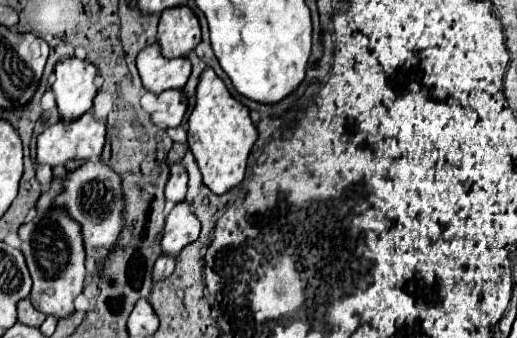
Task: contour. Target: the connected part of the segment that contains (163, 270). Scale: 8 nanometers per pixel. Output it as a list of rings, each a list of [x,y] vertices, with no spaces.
[[[162,255],[162,257],[156,261],[154,271],[152,271],[154,283],[156,283],[156,281],[162,281],[162,279],[166,279],[166,277],[170,277],[172,271],[174,271],[174,257],[166,257],[166,255]]]

